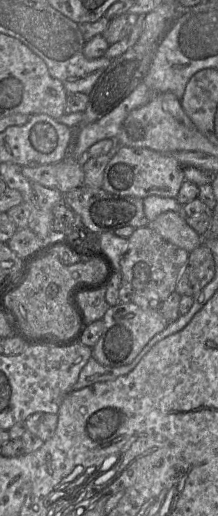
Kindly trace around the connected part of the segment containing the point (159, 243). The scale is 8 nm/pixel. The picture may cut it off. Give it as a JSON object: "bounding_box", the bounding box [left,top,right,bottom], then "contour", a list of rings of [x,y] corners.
{"bounding_box":[119,227,189,302],"contour":[[[140,227],[135,229],[128,238],[128,250],[120,259],[119,272],[122,279],[132,285],[133,290],[148,293],[148,296],[152,299],[163,302],[175,291],[178,278],[188,260],[188,256],[189,252],[166,241],[151,228]]]}

